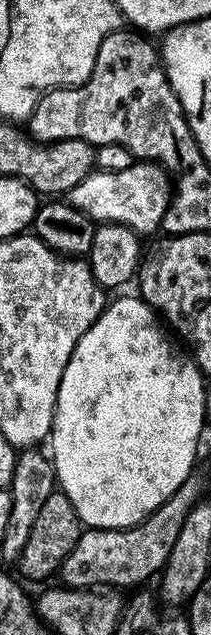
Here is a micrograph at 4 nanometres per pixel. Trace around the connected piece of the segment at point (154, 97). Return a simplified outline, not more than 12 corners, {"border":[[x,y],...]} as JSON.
{"border":[[104,37],[80,86],[40,95],[37,142],[193,141],[160,51]]}

